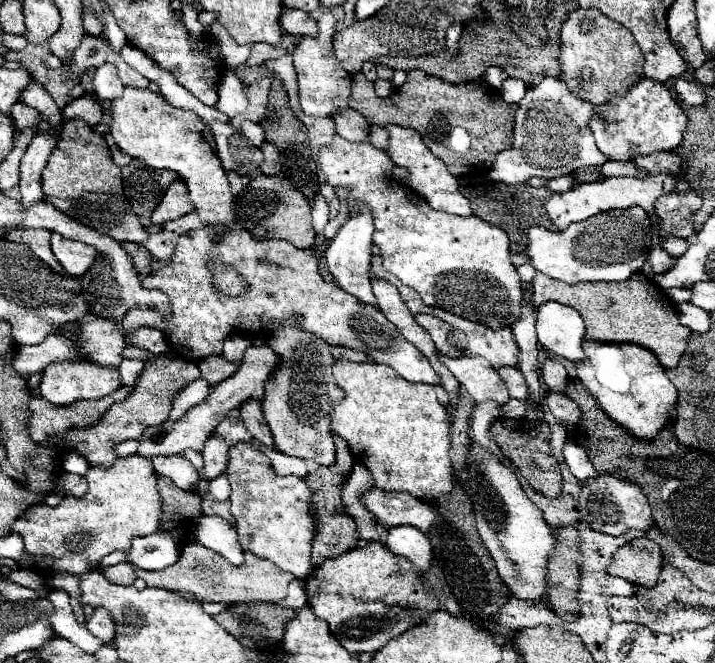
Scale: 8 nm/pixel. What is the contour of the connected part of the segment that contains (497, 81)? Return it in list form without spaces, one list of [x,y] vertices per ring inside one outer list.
[[[490,67],[490,69],[486,71],[486,83],[492,85],[492,87],[496,87],[496,89],[498,89],[506,79],[508,79],[508,75],[504,73],[504,69],[494,69],[494,67]]]

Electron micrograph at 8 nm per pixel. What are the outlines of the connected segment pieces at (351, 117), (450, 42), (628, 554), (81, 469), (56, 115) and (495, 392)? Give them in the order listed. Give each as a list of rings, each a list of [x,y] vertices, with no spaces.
[[[348,109],[346,113],[338,113],[338,117],[334,117],[336,123],[336,133],[340,137],[344,137],[346,141],[368,141],[368,133],[370,133],[370,123],[354,109]]]
[[[456,23],[454,27],[450,27],[450,29],[448,29],[448,33],[446,33],[446,47],[448,47],[448,51],[450,51],[450,55],[452,55],[452,57],[458,53],[460,35],[462,35],[462,25],[460,25],[460,23]]]
[[[646,537],[634,539],[618,549],[608,573],[622,577],[634,585],[654,587],[662,571],[662,549]]]
[[[66,453],[64,461],[62,461],[62,467],[64,467],[64,471],[72,471],[72,473],[78,473],[80,477],[86,477],[90,465],[78,453]]]
[[[32,79],[30,85],[22,91],[20,101],[30,105],[30,107],[34,107],[40,115],[48,117],[48,123],[50,123],[52,129],[62,125],[62,113],[60,113],[60,109],[54,105],[52,97],[46,93],[46,89],[36,79]]]
[[[438,353],[438,359],[452,371],[452,375],[460,381],[462,389],[476,401],[494,401],[498,405],[508,401],[508,391],[496,369],[484,357],[460,357],[450,359]]]

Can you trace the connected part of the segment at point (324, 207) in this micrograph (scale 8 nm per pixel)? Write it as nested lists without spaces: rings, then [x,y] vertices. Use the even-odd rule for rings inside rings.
[[[316,193],[314,201],[312,201],[312,219],[314,219],[316,233],[322,235],[322,229],[328,223],[328,203],[324,201],[324,197],[320,193]]]

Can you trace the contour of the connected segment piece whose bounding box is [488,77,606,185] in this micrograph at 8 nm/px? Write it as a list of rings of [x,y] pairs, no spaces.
[[[546,77],[540,85],[526,91],[514,115],[514,145],[508,151],[498,153],[492,171],[492,181],[506,185],[524,185],[528,179],[554,179],[570,175],[582,167],[604,165],[606,157],[598,153],[594,137],[588,127],[588,119],[594,117],[594,107],[580,97],[574,97],[564,81]]]

